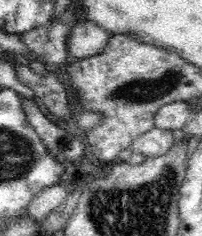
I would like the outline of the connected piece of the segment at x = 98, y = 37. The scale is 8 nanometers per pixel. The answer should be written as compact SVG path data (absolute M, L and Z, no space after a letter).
M77 21L68 32L68 55L60 66L61 71L65 72L65 68L76 60L100 53L111 35L94 22Z

